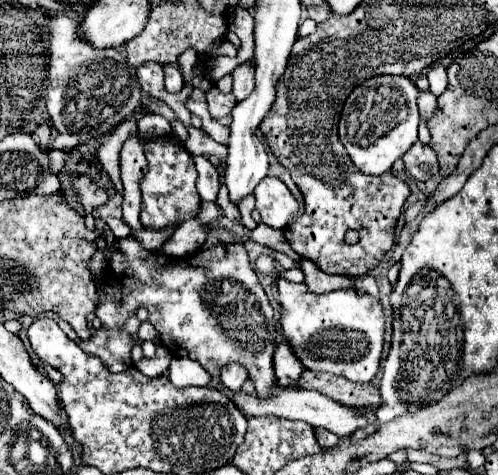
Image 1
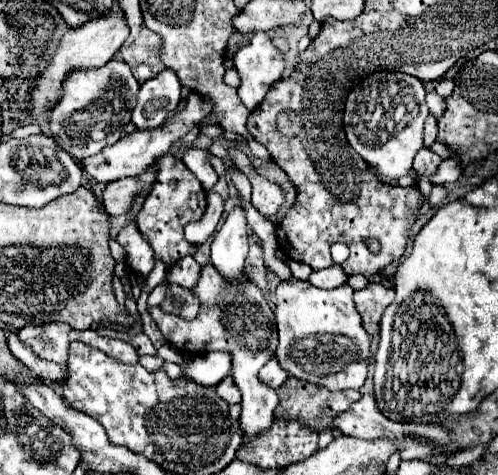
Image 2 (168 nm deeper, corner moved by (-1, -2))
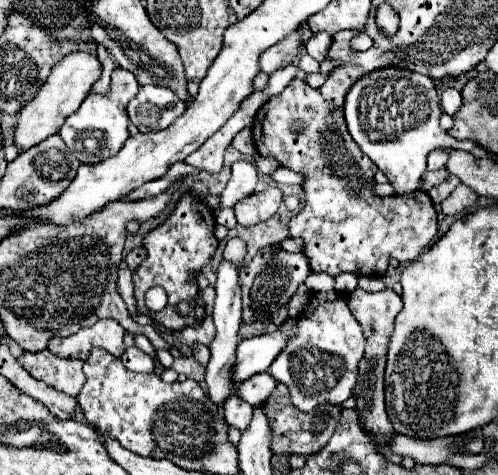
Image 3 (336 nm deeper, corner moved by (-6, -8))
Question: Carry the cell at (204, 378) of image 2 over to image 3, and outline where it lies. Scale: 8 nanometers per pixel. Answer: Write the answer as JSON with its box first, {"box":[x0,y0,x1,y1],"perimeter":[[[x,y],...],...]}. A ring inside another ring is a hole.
{"box":[233,318,297,384],"perimeter":[[[287,318],[287,322],[273,332],[241,340],[237,346],[237,364],[233,368],[235,384],[241,384],[253,374],[265,372],[271,362],[283,352],[287,342],[295,336],[295,326],[297,318]]]}

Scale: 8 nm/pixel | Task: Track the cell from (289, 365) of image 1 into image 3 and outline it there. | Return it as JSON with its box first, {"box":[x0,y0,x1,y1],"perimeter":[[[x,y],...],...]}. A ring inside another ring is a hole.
{"box":[235,372,277,406],"perimeter":[[[261,372],[261,374],[255,374],[255,376],[247,378],[243,384],[239,384],[235,394],[239,398],[243,398],[247,404],[257,406],[257,404],[265,402],[267,396],[271,396],[271,392],[275,390],[275,384],[277,382],[271,380],[269,372]]]}

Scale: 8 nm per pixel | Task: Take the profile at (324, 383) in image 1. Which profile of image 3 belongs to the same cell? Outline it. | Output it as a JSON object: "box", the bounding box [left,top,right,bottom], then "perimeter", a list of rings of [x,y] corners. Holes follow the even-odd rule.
{"box":[261,384,341,456],"perimeter":[[[277,384],[275,392],[261,406],[263,406],[263,412],[271,424],[271,430],[273,430],[271,452],[285,454],[285,456],[293,456],[293,454],[295,456],[309,456],[309,454],[319,452],[333,436],[333,432],[339,424],[339,414],[341,414],[341,406],[333,406],[333,404],[317,406],[313,412],[297,410],[289,400],[289,390],[285,384]]]}

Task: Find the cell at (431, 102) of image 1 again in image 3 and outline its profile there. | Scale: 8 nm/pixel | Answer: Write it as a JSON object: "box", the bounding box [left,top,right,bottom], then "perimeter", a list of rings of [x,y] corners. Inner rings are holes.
{"box":[427,150,447,170],"perimeter":[[[433,150],[427,156],[427,170],[439,170],[447,162],[447,154],[443,150]]]}

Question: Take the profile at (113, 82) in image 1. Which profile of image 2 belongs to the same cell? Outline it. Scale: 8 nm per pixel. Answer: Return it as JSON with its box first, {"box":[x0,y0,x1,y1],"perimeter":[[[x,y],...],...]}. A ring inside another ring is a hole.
{"box":[50,60,140,160],"perimeter":[[[114,60],[94,70],[72,70],[62,82],[62,98],[50,112],[50,130],[54,140],[76,160],[98,154],[102,148],[122,138],[124,126],[136,106],[140,84],[126,62]]]}

